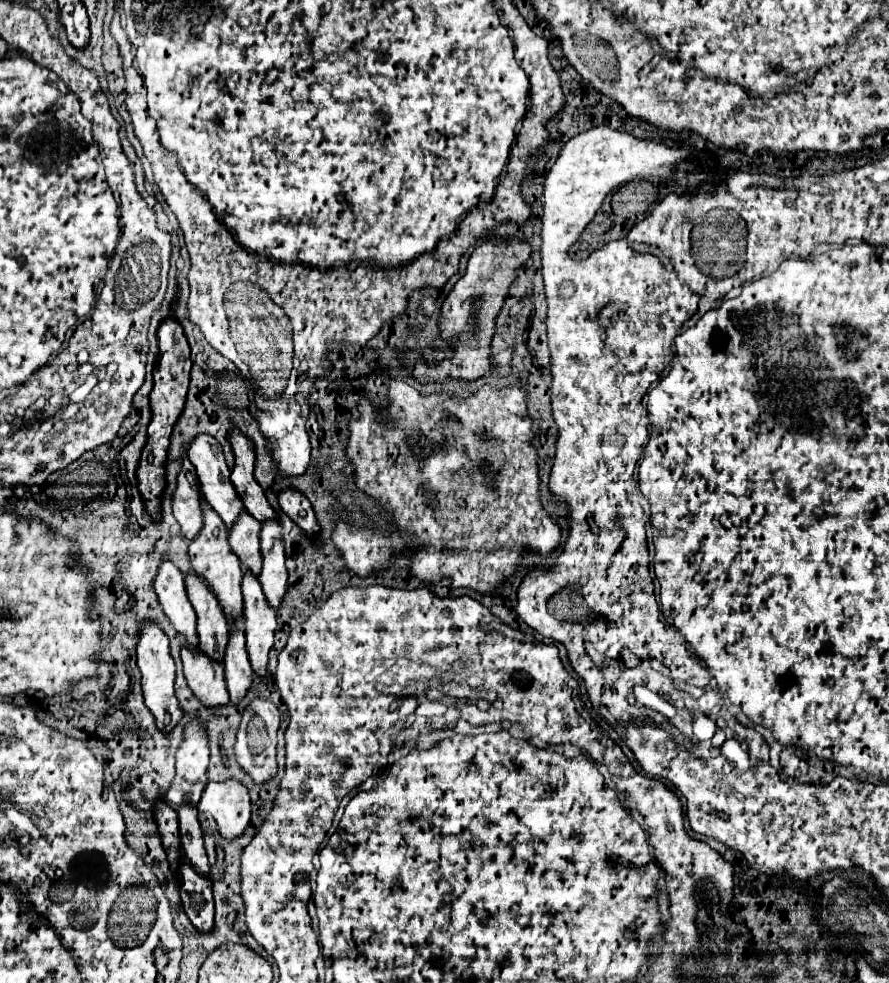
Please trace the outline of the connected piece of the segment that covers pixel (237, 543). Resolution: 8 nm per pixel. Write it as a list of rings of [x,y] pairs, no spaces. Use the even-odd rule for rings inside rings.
[[[241,514],[241,522],[233,526],[229,532],[229,546],[233,554],[237,554],[241,568],[259,576],[261,572],[261,546],[259,546],[259,532],[261,524],[249,514]]]

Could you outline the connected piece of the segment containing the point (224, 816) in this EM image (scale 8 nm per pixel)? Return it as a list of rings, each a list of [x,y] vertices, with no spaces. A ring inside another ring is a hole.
[[[237,780],[209,782],[197,808],[201,812],[213,814],[213,818],[217,820],[219,834],[225,840],[235,840],[249,826],[251,818],[249,794],[247,788]]]

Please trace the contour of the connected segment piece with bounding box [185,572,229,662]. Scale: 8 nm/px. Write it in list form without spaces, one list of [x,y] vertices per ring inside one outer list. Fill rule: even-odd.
[[[191,572],[185,576],[185,584],[189,600],[197,612],[199,650],[213,660],[223,662],[225,648],[229,642],[227,618],[217,598],[213,598],[213,592],[209,590],[209,586],[205,586],[205,582],[201,582],[201,578]]]

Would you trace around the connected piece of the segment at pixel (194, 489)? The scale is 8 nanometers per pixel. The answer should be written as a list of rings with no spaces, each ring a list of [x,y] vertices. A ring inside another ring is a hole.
[[[189,458],[183,460],[183,468],[177,478],[177,490],[173,496],[173,514],[181,524],[181,534],[187,540],[193,540],[203,526],[203,508],[201,508],[199,480]]]

